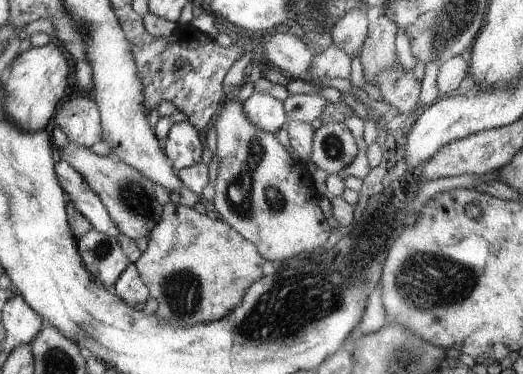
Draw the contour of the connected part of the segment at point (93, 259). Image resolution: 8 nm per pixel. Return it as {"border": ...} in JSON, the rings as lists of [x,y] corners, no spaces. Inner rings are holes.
{"border":[[[94,229],[88,231],[82,238],[78,238],[77,249],[86,270],[93,279],[100,281],[106,288],[112,288],[130,265],[117,238],[107,237]]]}

